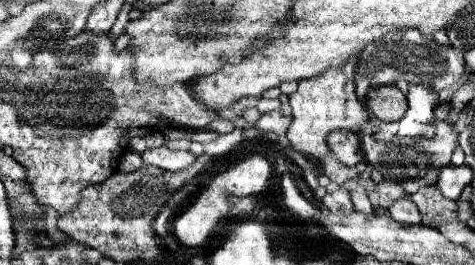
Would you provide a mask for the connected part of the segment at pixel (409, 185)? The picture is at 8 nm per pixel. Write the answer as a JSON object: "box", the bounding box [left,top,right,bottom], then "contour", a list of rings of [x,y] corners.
{"box":[357,120,457,194],"contour":[[[441,120],[437,124],[437,132],[433,138],[413,138],[413,140],[393,140],[393,144],[385,144],[385,140],[375,140],[373,138],[373,130],[369,128],[369,124],[363,124],[361,130],[357,132],[367,162],[373,164],[387,180],[397,180],[403,184],[405,192],[413,194],[419,188],[425,186],[433,186],[437,182],[437,172],[441,172],[443,166],[447,166],[451,162],[451,154],[457,148],[457,132],[453,128],[453,124]]]}

